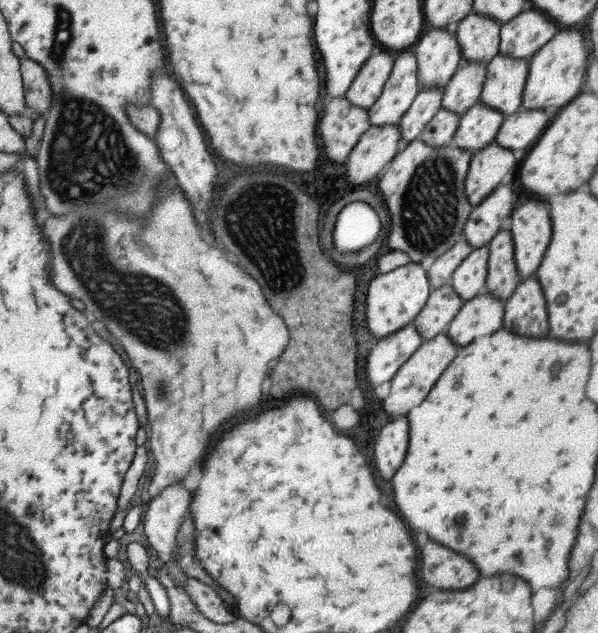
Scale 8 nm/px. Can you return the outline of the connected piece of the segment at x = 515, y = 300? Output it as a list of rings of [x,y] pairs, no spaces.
[[[535,275],[520,280],[504,302],[502,327],[517,335],[547,335],[547,315],[543,293]]]

